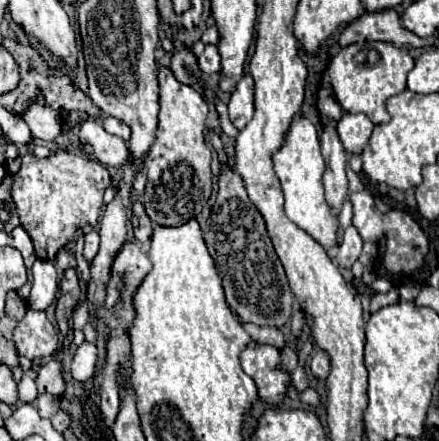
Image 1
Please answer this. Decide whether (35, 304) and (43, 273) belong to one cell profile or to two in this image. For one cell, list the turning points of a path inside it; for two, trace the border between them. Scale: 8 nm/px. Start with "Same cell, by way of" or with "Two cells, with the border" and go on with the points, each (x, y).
Same cell, by way of (41, 289)

